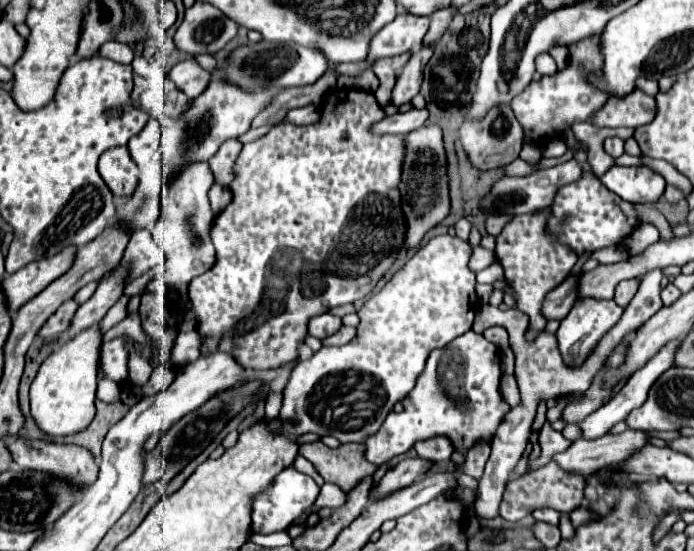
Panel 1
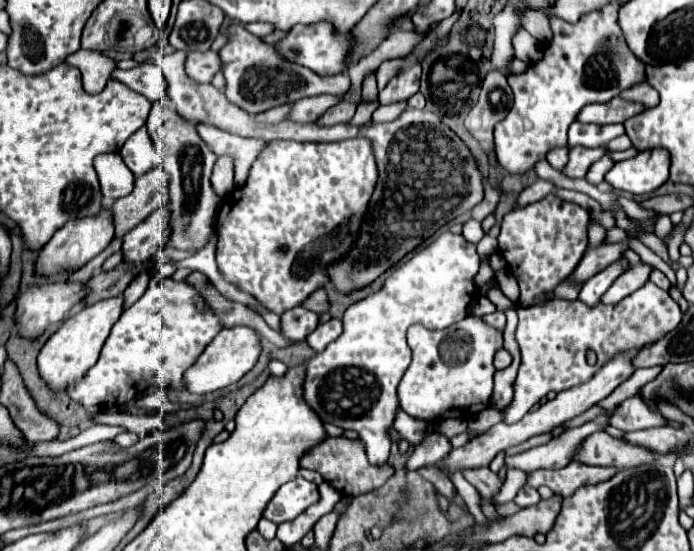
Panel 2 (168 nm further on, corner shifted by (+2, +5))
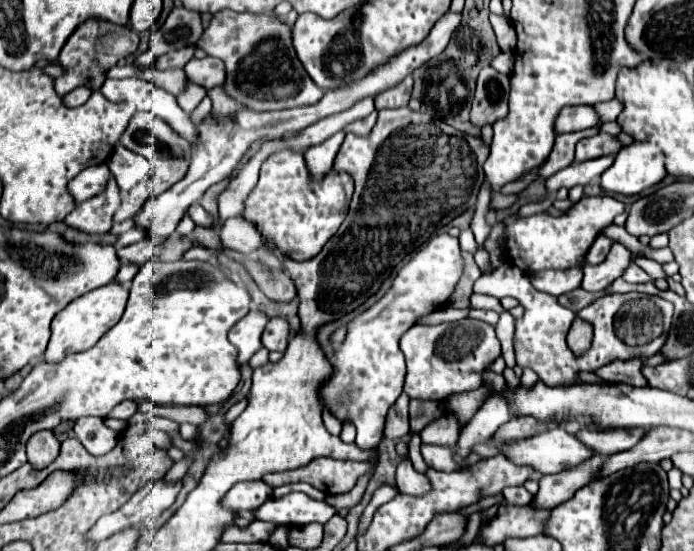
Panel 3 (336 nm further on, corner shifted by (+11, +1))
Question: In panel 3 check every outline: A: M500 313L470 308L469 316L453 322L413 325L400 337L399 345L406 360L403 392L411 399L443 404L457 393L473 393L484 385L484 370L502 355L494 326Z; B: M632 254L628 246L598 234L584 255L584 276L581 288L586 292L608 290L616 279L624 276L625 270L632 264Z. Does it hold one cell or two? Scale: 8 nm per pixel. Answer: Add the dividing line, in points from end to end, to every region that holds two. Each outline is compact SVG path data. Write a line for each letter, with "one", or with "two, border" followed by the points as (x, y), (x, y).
A: two, border (468, 316), (488, 322), (493, 326)
B: two, border (614, 242), (600, 262), (585, 262)

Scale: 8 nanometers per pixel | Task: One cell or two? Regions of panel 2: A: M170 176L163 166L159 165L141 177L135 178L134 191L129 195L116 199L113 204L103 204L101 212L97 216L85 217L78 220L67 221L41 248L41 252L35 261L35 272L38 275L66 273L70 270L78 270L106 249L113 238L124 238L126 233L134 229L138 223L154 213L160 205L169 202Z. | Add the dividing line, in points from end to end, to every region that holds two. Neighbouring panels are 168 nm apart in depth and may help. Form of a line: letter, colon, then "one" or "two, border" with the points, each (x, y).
A: two, border (110, 205), (112, 221), (115, 237)

